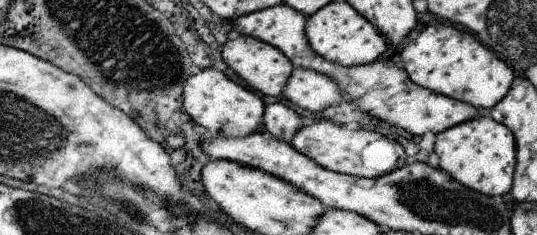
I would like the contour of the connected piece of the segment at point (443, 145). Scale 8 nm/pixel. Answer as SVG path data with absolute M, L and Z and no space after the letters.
M480 113L461 124L436 134L434 152L439 156L439 167L446 170L463 186L487 197L505 197L515 178L517 150L513 134L488 113Z

